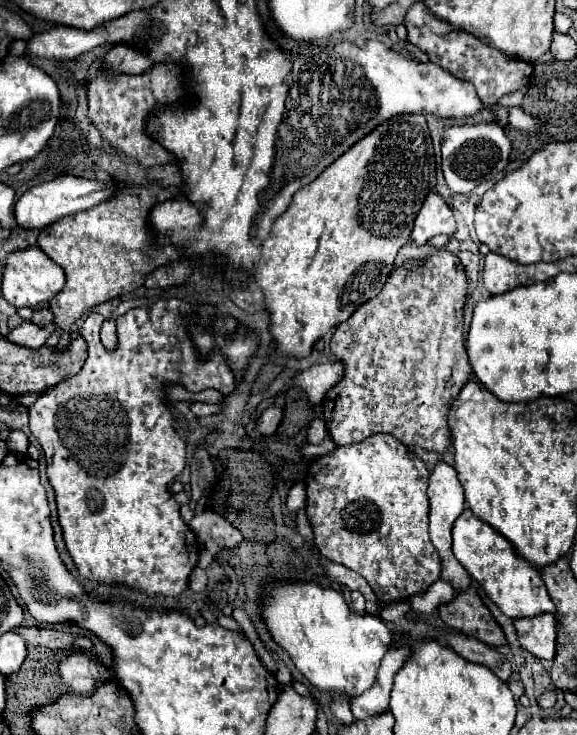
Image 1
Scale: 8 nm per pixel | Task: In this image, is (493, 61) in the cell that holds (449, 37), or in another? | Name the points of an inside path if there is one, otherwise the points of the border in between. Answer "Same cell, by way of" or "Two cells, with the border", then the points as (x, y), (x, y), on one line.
Same cell, by way of (474, 43), (490, 62)

